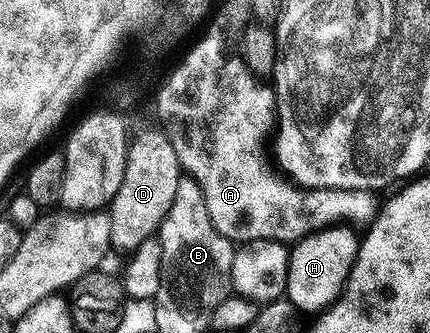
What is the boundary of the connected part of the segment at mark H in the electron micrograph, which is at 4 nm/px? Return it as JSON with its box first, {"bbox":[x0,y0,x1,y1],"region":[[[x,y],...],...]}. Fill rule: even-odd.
{"bbox":[285,224,359,314],"region":[[[342,224],[334,225],[303,238],[288,250],[289,266],[285,292],[288,301],[302,314],[320,314],[336,303],[337,298],[341,296],[357,258],[359,237],[353,233],[356,232],[352,228]]]}

